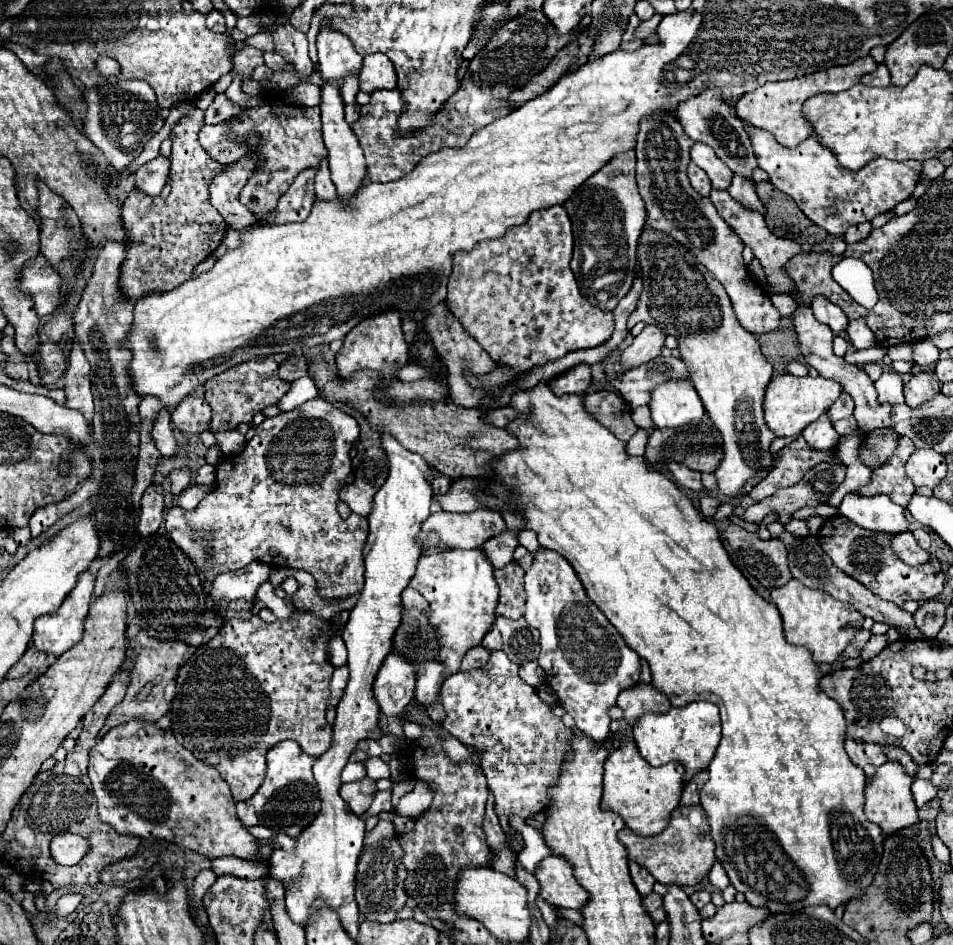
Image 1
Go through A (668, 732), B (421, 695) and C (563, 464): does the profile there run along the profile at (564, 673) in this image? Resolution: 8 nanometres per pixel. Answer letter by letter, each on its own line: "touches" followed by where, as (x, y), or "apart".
A: apart
B: apart
C: touches (592, 600)

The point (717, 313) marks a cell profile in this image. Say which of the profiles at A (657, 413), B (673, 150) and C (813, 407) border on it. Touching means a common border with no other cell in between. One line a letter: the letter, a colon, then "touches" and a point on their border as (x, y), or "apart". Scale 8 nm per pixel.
A: touches (698, 395)
B: touches (708, 272)
C: touches (763, 410)

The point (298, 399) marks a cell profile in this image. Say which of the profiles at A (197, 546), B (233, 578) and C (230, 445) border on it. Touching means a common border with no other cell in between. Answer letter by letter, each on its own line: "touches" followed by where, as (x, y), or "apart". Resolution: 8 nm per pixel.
A: touches (301, 404)
B: apart
C: apart

